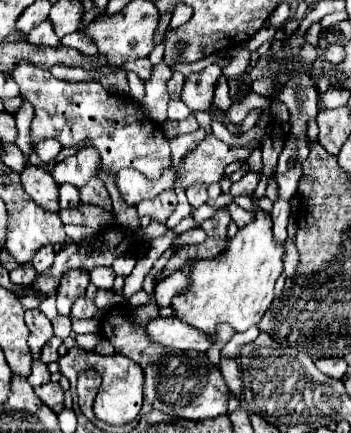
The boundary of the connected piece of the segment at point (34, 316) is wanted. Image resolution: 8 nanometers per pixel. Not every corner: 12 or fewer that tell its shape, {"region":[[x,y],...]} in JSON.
{"region":[[26,310],[32,358],[54,336],[52,324],[40,310]]}

